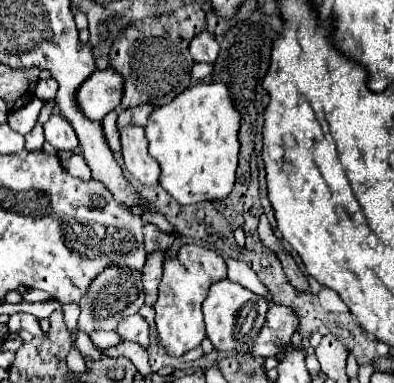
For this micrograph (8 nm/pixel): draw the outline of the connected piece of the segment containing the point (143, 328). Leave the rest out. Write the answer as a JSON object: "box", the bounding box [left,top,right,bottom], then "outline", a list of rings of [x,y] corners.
{"box":[115,314,149,350],"outline":[[[139,314],[127,316],[123,322],[119,322],[119,328],[115,332],[121,340],[137,342],[139,346],[143,346],[143,350],[147,350],[149,346],[149,324]]]}

